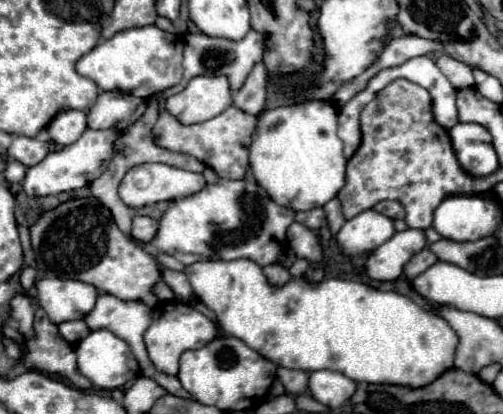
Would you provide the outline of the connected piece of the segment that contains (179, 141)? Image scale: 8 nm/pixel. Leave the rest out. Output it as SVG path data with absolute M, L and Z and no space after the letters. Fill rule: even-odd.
M228 107L224 113L218 117L198 123L198 125L180 125L170 113L162 111L152 135L156 137L156 145L164 149L172 149L176 153L188 153L196 159L200 159L204 165L212 167L218 177L228 177L228 179L244 179L246 169L248 169L248 147L250 147L250 137L256 127L256 117L240 113L236 107ZM246 121L248 121L248 137L246 137Z

